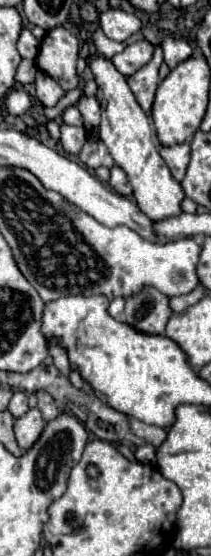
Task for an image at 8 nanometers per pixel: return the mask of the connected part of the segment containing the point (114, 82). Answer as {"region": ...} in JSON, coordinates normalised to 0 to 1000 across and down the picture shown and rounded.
{"region":[[[445,97],[427,101],[427,126],[445,133],[445,144],[464,151],[455,180],[483,198],[483,216],[464,227],[464,248],[512,263],[540,291],[597,309],[607,327],[635,342],[635,356],[654,374],[711,392],[711,396],[777,396],[815,392],[863,381],[853,360],[872,356],[872,342],[853,327],[834,327],[768,288],[768,281],[739,270],[730,259],[730,234],[720,234],[720,216],[711,209],[664,194],[645,183],[597,140],[540,122],[540,115],[474,101]]]}

